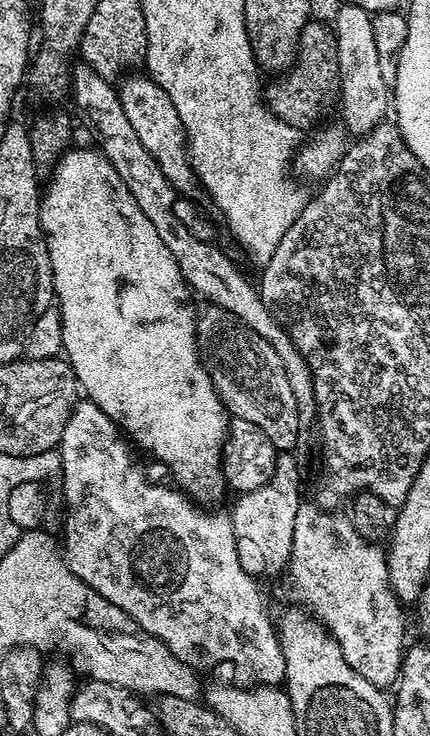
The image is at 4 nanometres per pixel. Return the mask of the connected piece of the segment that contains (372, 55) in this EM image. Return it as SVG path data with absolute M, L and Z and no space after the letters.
M358 4L342 5L336 14L334 43L337 46L338 88L344 128L356 138L363 137L387 117L392 104L392 90L389 79L387 82L384 76L381 45L375 36L373 15Z

